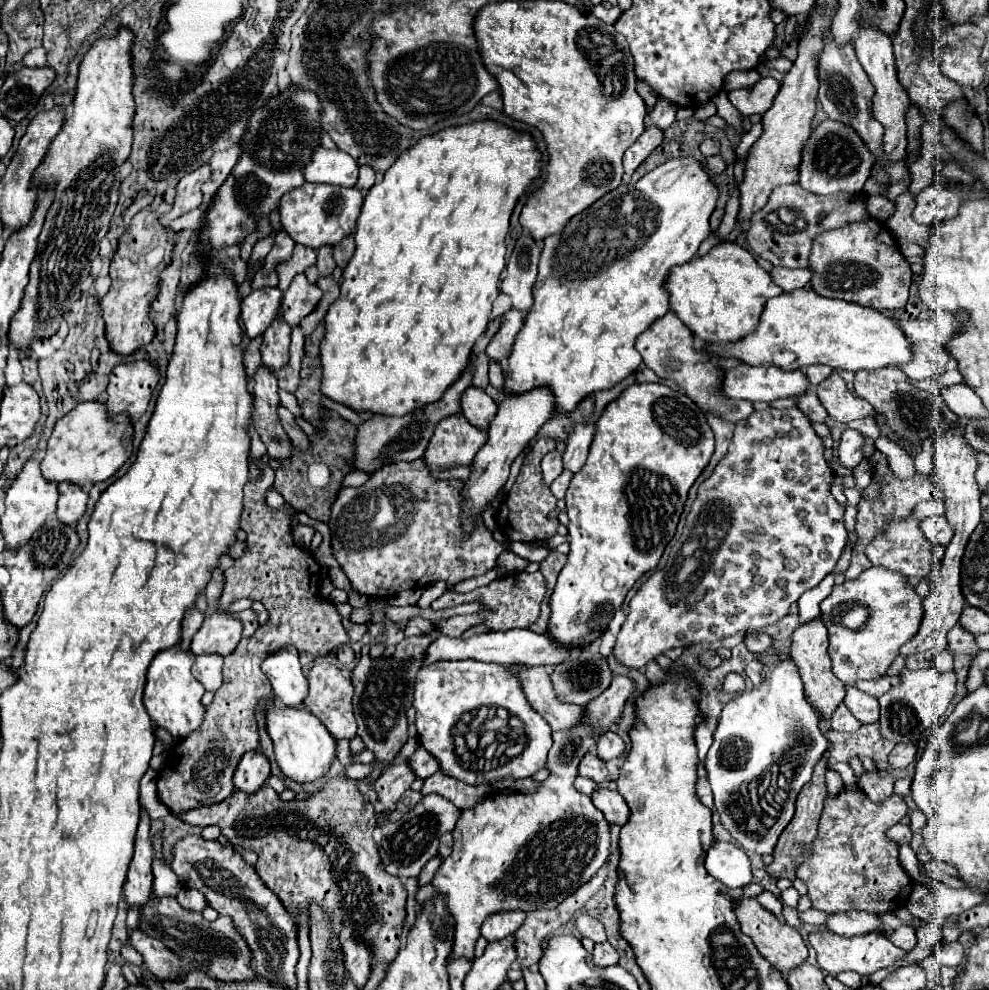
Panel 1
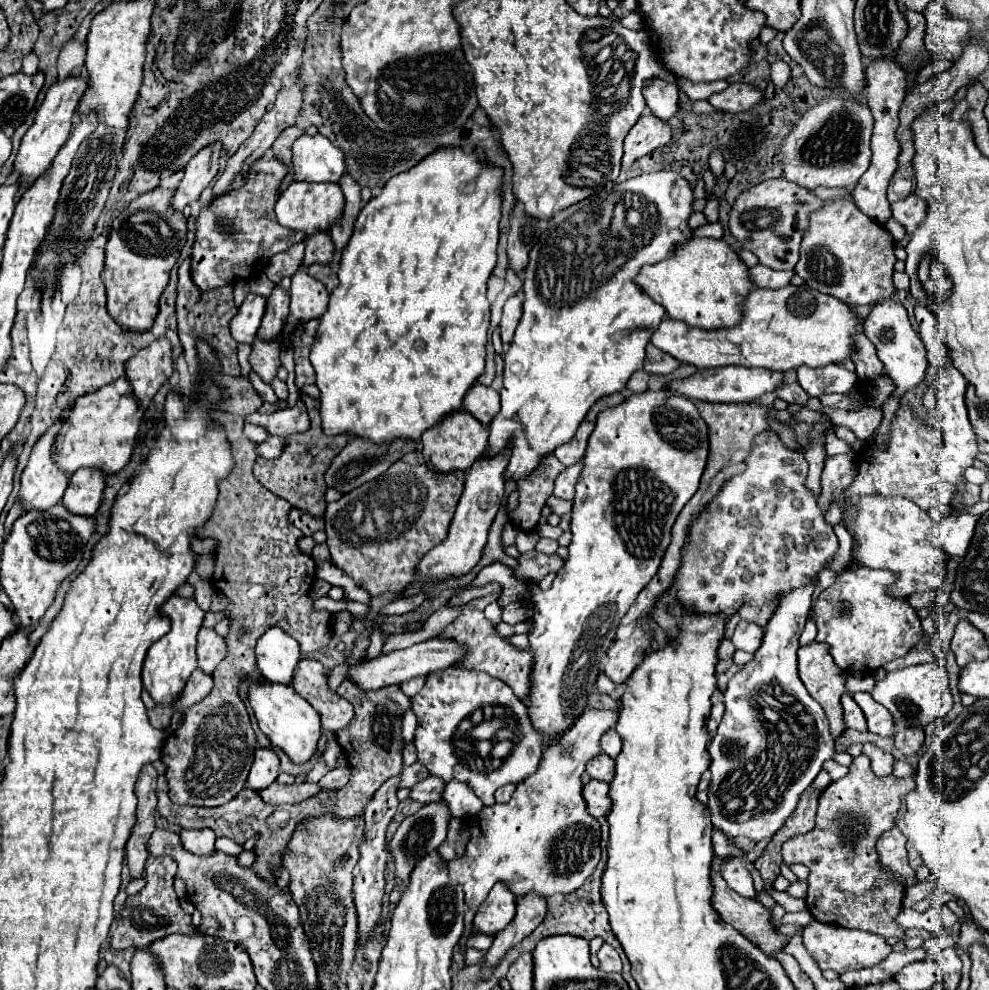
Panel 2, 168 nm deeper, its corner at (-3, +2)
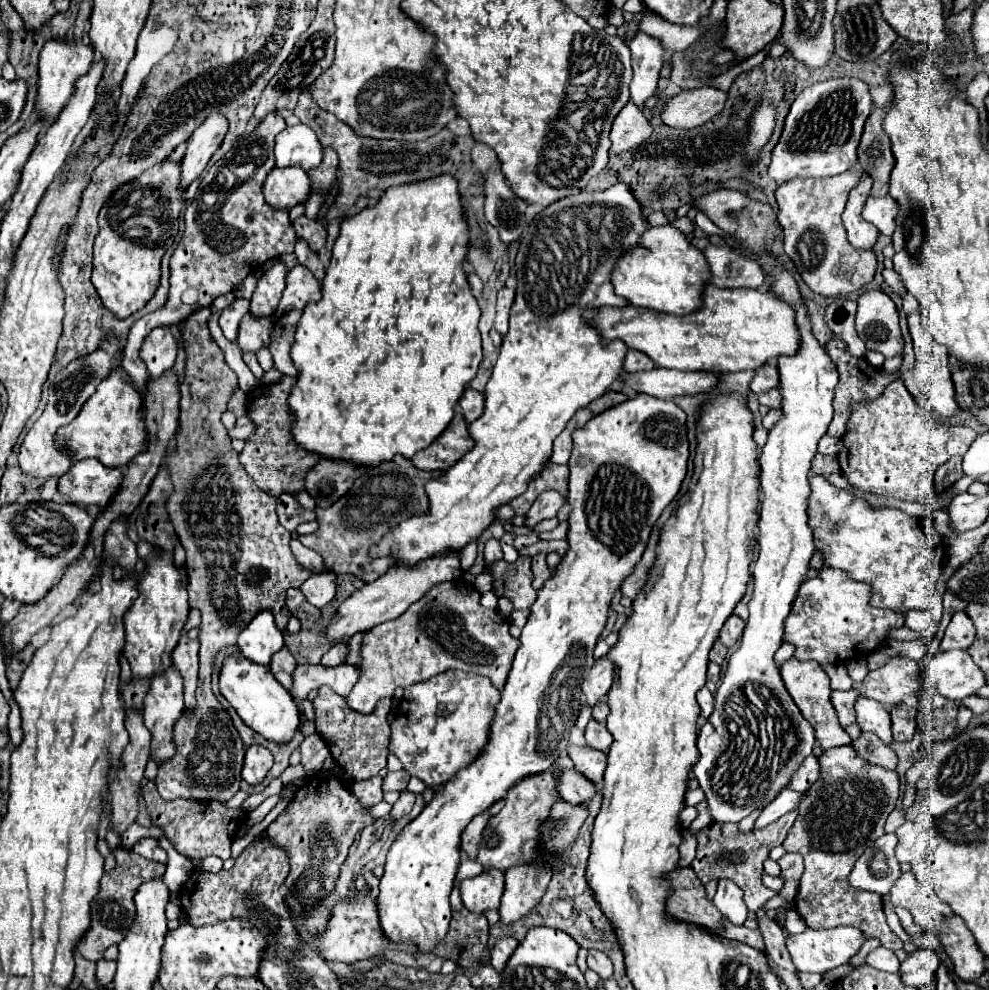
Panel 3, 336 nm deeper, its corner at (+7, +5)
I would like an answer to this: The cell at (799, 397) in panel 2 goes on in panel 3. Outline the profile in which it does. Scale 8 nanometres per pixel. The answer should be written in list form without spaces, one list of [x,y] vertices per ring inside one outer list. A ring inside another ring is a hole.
[[[766,363],[766,367],[760,367],[754,373],[754,379],[750,383],[750,389],[754,393],[764,393],[768,389],[776,389],[778,387],[778,369],[772,363]]]

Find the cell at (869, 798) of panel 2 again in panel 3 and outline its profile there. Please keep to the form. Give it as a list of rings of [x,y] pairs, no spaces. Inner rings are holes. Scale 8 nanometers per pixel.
[[[850,745],[844,747],[834,747],[824,751],[818,757],[820,763],[820,777],[816,783],[808,787],[808,791],[802,793],[800,803],[798,803],[798,819],[788,831],[784,839],[784,849],[786,851],[796,851],[804,857],[804,875],[800,879],[798,895],[794,899],[796,911],[802,915],[806,925],[810,929],[830,929],[830,927],[840,927],[840,925],[850,925],[858,927],[866,939],[876,937],[882,947],[898,951],[902,949],[902,941],[890,931],[886,923],[886,915],[882,909],[882,897],[878,893],[854,889],[848,883],[848,875],[854,867],[854,863],[860,859],[860,855],[874,843],[878,837],[884,835],[884,823],[888,815],[896,809],[898,805],[898,773],[876,767],[860,759]]]

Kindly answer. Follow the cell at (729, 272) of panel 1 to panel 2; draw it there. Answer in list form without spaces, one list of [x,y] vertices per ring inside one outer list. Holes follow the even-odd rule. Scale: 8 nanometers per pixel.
[[[692,238],[676,254],[652,266],[644,266],[636,284],[666,308],[668,316],[702,330],[732,328],[744,318],[744,298],[756,288],[748,278],[748,266],[724,240]]]

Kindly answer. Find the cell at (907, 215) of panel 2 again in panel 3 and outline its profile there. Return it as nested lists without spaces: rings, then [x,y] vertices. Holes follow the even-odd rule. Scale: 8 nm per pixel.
[[[886,195],[886,197],[868,197],[866,205],[862,209],[862,217],[872,223],[882,235],[894,233],[894,219],[898,215],[898,203]]]

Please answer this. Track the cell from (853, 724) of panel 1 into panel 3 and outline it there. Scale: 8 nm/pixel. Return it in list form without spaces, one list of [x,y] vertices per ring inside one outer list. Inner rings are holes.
[[[850,689],[850,691],[832,691],[832,705],[838,713],[840,725],[846,727],[850,723],[856,721],[856,711],[854,711],[854,703],[858,699],[858,691]]]

